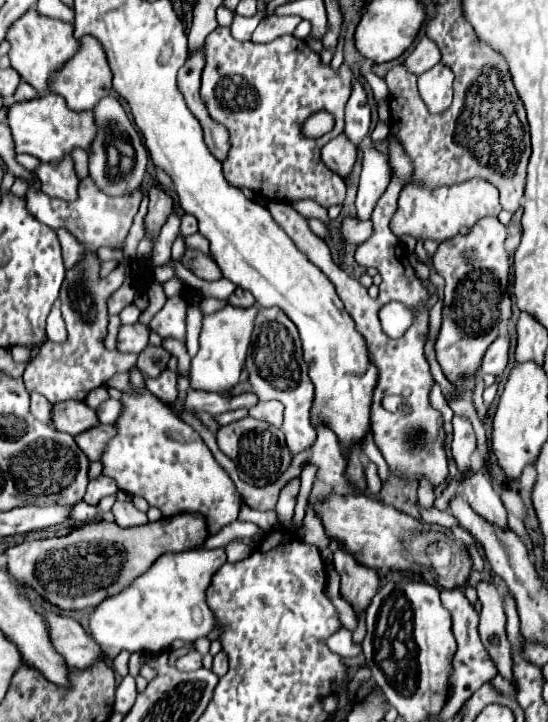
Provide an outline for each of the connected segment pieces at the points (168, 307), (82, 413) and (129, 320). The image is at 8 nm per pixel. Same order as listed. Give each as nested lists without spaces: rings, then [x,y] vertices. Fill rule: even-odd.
[[[182,296],[168,298],[164,308],[152,318],[150,328],[160,336],[160,338],[176,338],[184,342],[186,338],[186,300]]]
[[[66,400],[52,406],[52,424],[58,432],[66,432],[76,436],[86,428],[98,424],[96,412],[88,408],[82,400]]]
[[[134,304],[126,306],[126,308],[120,312],[122,324],[134,324],[134,322],[138,322],[138,316],[140,316],[140,310],[138,310]]]

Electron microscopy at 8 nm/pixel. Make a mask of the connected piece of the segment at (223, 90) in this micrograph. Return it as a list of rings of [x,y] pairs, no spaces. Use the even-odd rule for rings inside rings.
[[[216,28],[206,36],[204,58],[206,58],[206,64],[202,68],[200,96],[210,116],[226,124],[226,128],[230,128],[232,148],[230,148],[228,160],[222,164],[224,178],[232,186],[250,188],[258,196],[264,196],[268,200],[290,202],[290,200],[310,198],[324,208],[342,204],[346,196],[346,182],[336,172],[326,168],[326,164],[320,160],[320,148],[342,132],[344,106],[346,106],[346,100],[350,98],[350,80],[352,80],[350,68],[342,66],[340,72],[334,72],[330,66],[322,64],[320,54],[310,50],[310,46],[304,40],[298,40],[294,36],[280,36],[268,44],[254,44],[254,42],[236,40],[230,34],[230,28]],[[318,110],[332,112],[336,118],[336,124],[332,132],[324,134],[322,138],[316,138],[316,140],[304,138],[300,134],[302,122]]]

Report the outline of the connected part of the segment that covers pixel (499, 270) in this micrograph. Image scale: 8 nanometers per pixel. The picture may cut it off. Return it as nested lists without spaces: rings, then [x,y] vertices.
[[[482,218],[468,236],[454,236],[448,242],[442,242],[432,258],[436,272],[446,280],[444,286],[444,310],[442,310],[442,328],[440,336],[436,340],[436,358],[444,370],[444,374],[458,386],[460,394],[464,396],[466,392],[462,390],[462,374],[468,374],[470,378],[478,370],[482,356],[486,348],[498,338],[500,334],[500,322],[508,322],[506,316],[510,316],[510,290],[508,290],[508,278],[510,278],[510,256],[504,250],[504,240],[506,240],[506,226],[500,224],[498,218]]]

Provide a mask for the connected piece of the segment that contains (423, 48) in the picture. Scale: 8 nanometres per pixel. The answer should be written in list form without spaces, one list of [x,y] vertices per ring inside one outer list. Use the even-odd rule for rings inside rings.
[[[424,36],[424,38],[418,40],[418,44],[414,46],[414,50],[410,52],[410,56],[402,64],[406,64],[406,68],[410,72],[422,74],[422,72],[430,70],[438,62],[440,62],[440,50],[438,50],[438,46]]]

